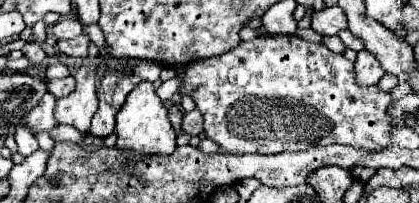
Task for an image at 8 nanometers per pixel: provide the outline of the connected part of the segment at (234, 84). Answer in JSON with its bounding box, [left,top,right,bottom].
[183,35,395,155]

